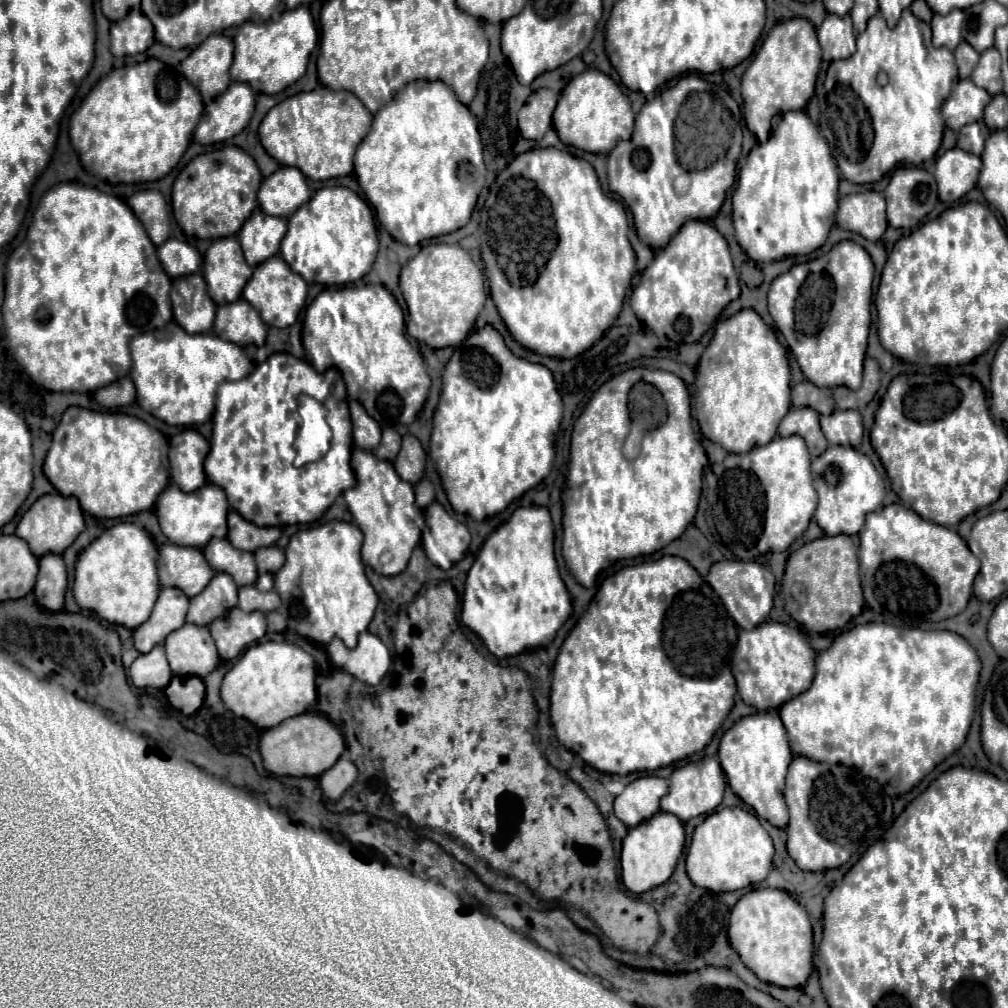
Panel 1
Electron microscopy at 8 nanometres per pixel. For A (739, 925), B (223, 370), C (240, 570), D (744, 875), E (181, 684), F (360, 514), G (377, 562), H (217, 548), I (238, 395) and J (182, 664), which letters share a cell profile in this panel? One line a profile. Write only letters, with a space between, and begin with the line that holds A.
A
B
C H
D
E
F G
I
J

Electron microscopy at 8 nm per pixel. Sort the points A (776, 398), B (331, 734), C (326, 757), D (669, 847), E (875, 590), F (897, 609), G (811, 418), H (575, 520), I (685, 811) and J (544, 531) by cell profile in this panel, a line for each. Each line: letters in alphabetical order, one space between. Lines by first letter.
A
B C
D
E F
G
H
I
J

